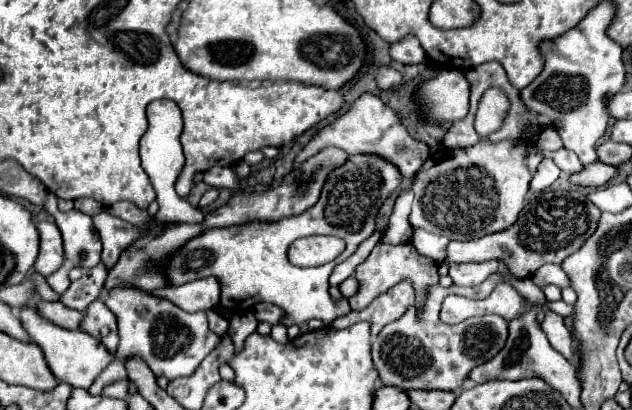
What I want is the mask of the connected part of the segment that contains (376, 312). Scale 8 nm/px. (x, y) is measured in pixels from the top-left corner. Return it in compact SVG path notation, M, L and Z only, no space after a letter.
M402 280L396 286L392 286L388 292L380 294L368 308L364 308L360 312L352 310L352 312L336 318L332 322L332 328L340 330L340 328L348 328L348 326L352 326L356 322L370 320L372 322L372 336L378 336L380 330L386 324L398 320L414 304L416 304L416 292L412 288L412 282Z

